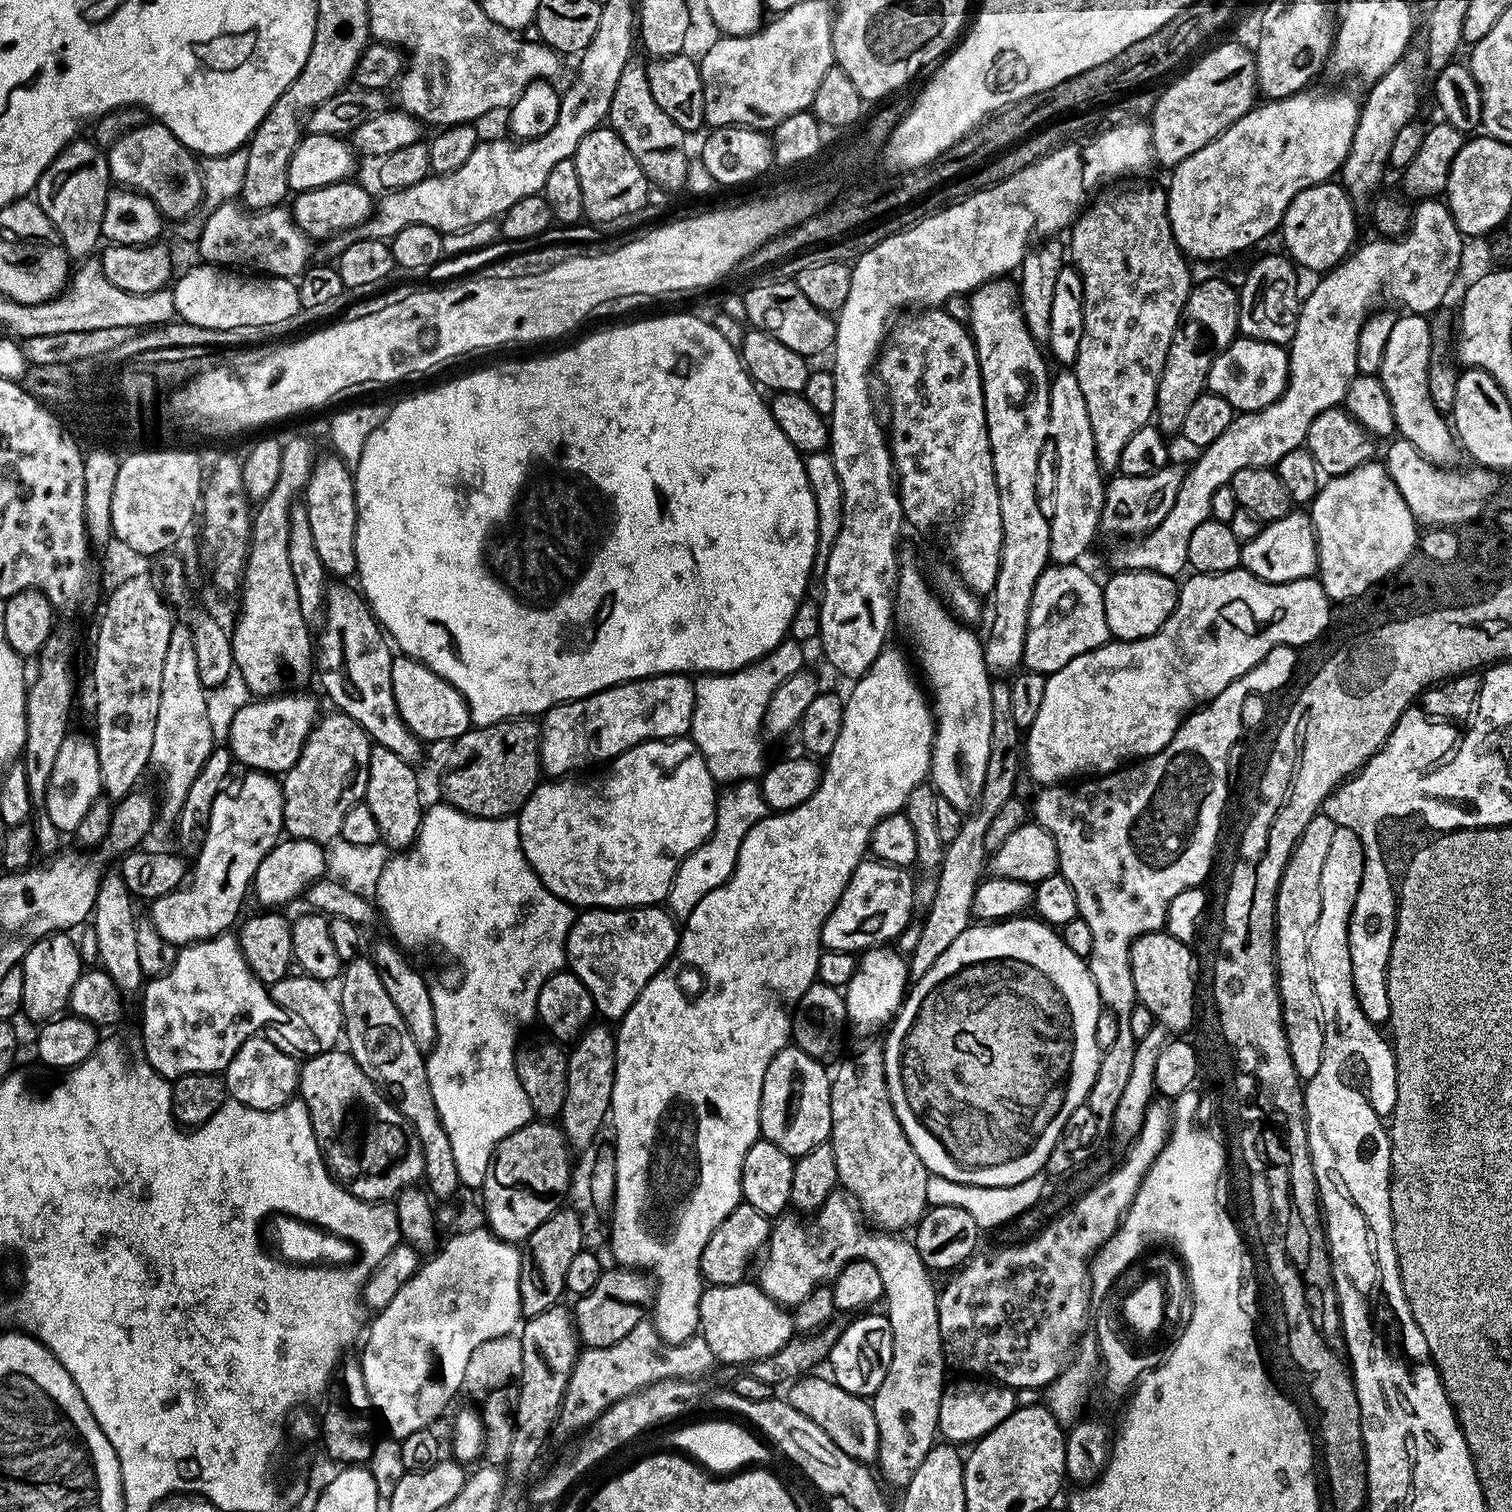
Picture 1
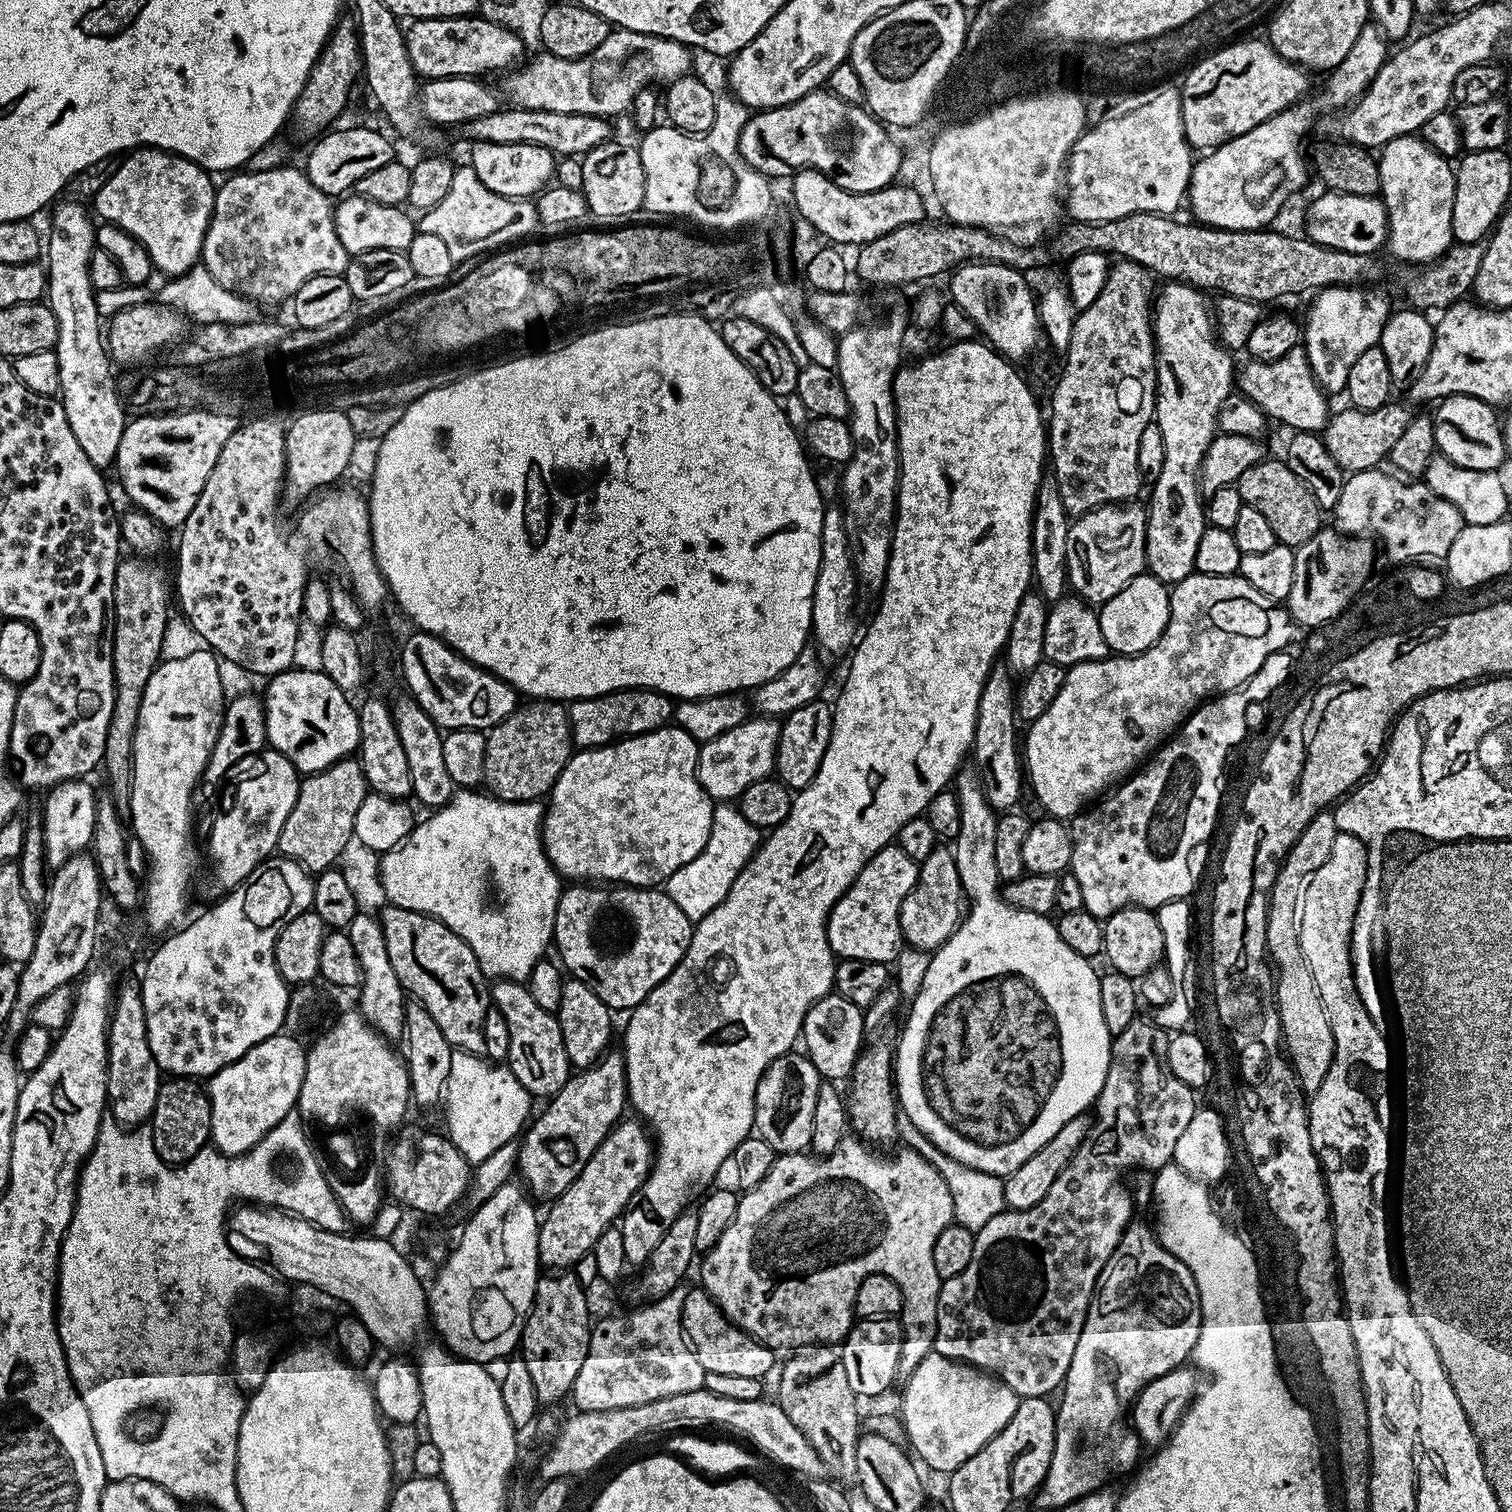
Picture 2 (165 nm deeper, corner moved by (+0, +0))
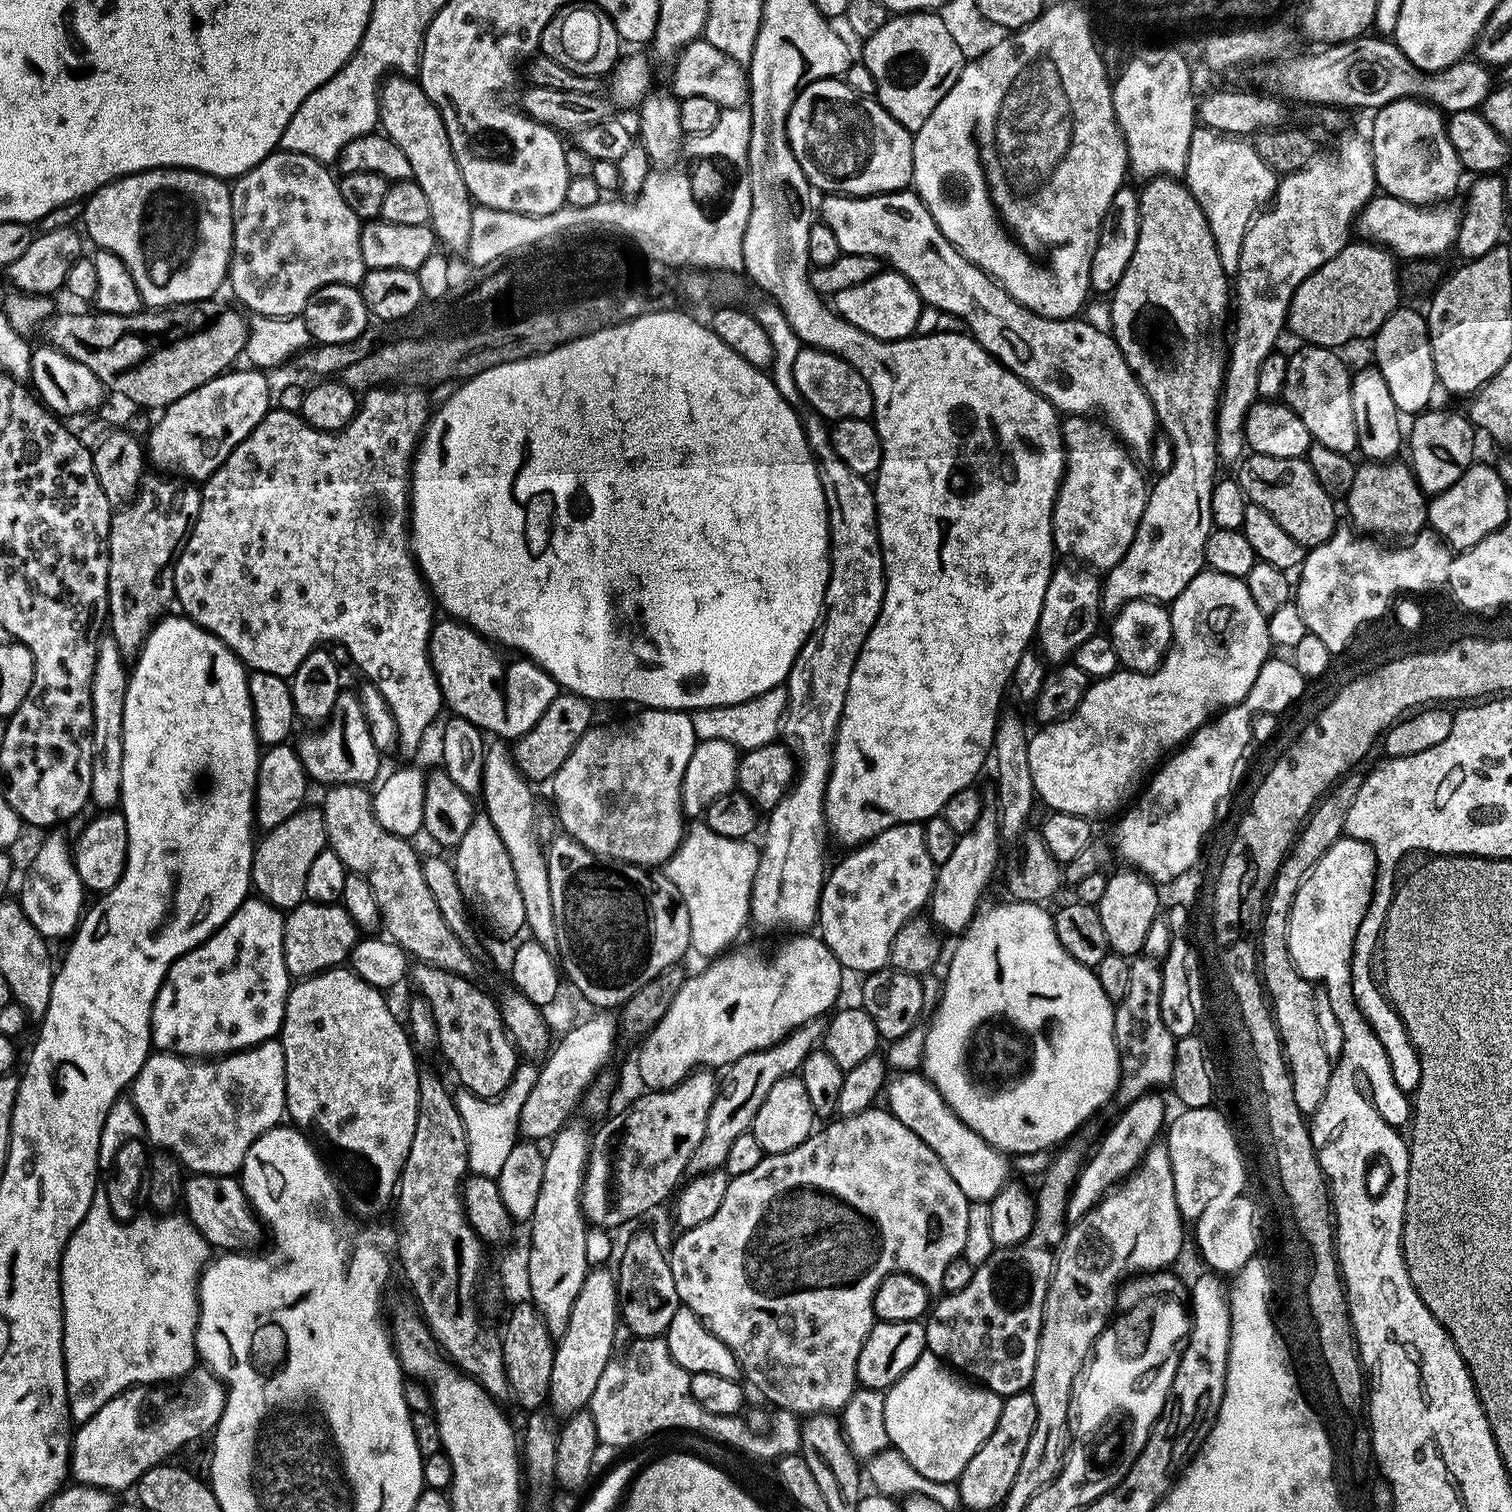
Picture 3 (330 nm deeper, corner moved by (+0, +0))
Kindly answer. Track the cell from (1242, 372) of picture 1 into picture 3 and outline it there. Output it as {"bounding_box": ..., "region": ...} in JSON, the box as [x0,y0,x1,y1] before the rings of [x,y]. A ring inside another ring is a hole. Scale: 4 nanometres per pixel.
{"bounding_box":[1283,346,1357,453],"region":[[[1304,346],[1301,349],[1301,352],[1288,356],[1283,399],[1294,410],[1294,414],[1306,422],[1306,430],[1310,430],[1315,443],[1330,446],[1330,450],[1355,453],[1357,444],[1353,407],[1350,404],[1350,369],[1333,349],[1315,346]]]}

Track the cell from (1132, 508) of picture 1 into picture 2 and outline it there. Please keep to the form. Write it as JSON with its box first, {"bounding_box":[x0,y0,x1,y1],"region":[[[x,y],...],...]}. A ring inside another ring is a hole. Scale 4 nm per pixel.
{"bounding_box":[1067,502,1147,606],"region":[[[1138,502],[1107,504],[1073,519],[1067,530],[1067,583],[1085,603],[1099,606],[1114,598],[1147,569],[1147,509]],[[1073,587],[1073,588],[1072,588]]]}

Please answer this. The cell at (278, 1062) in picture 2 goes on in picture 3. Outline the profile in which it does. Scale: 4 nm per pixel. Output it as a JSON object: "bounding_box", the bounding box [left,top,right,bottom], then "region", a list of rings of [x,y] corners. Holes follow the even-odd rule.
{"bounding_box":[130,1038,286,1176],"region":[[[273,1038],[263,1040],[261,1044],[255,1044],[252,1048],[246,1048],[239,1052],[221,1055],[219,1058],[185,1058],[171,1052],[153,1051],[148,1060],[142,1066],[136,1079],[130,1085],[130,1099],[138,1110],[147,1139],[156,1143],[157,1149],[170,1152],[189,1173],[203,1174],[206,1176],[230,1176],[239,1173],[240,1167],[244,1164],[246,1150],[254,1146],[254,1142],[262,1134],[266,1134],[272,1128],[277,1127],[285,1119],[286,1109],[284,1099],[286,1098],[286,1058],[282,1054],[282,1046],[279,1039]]]}

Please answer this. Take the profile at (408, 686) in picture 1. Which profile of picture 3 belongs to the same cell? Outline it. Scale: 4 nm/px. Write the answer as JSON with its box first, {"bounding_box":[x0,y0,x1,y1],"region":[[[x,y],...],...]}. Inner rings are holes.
{"bounding_box":[428,618,558,742],"region":[[[451,618],[437,619],[432,626],[432,633],[428,639],[428,657],[436,675],[440,692],[444,695],[444,703],[457,717],[468,719],[474,727],[485,733],[493,732],[493,737],[503,738],[508,742],[515,742],[527,734],[546,714],[546,706],[554,702],[558,694],[558,685],[553,676],[546,674],[546,670],[538,667],[533,660],[527,658],[512,658],[504,660],[505,653],[493,641],[479,636],[467,624]]]}

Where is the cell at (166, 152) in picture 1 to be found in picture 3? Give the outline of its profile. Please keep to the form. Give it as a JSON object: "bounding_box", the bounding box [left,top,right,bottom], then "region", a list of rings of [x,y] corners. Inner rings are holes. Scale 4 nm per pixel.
{"bounding_box":[82,168,232,310],"region":[[[148,168],[144,172],[132,172],[118,180],[111,180],[97,192],[87,197],[82,217],[83,231],[87,239],[97,245],[97,249],[113,252],[130,270],[130,278],[134,278],[134,286],[138,286],[141,305],[152,310],[174,308],[177,304],[197,304],[200,300],[210,300],[217,295],[220,287],[225,287],[228,278],[228,267],[232,261],[232,189],[219,176],[211,176],[205,172],[193,172],[186,168]]]}

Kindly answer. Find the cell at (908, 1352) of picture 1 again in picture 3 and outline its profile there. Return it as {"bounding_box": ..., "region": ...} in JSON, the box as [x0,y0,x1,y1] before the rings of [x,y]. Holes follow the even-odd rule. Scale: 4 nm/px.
{"bounding_box":[668,1106,970,1418],"region":[[[873,1106],[865,1112],[836,1118],[825,1124],[828,1125],[824,1132],[813,1131],[811,1136],[794,1146],[794,1150],[765,1154],[754,1170],[731,1177],[726,1186],[726,1198],[722,1198],[722,1206],[718,1206],[714,1218],[710,1218],[710,1222],[702,1222],[702,1226],[683,1229],[679,1233],[681,1236],[673,1242],[672,1252],[670,1248],[668,1256],[681,1305],[694,1310],[696,1317],[709,1328],[714,1338],[722,1338],[722,1342],[730,1346],[740,1363],[743,1379],[749,1385],[752,1383],[770,1403],[777,1404],[777,1409],[795,1412],[804,1418],[813,1413],[832,1414],[845,1409],[856,1391],[858,1355],[876,1323],[872,1296],[882,1278],[891,1272],[905,1272],[918,1278],[930,1290],[942,1289],[942,1274],[946,1274],[946,1266],[950,1266],[952,1260],[961,1259],[966,1246],[970,1207],[966,1194],[958,1190],[954,1178],[950,1178],[950,1170],[942,1166],[938,1154],[934,1154],[934,1150],[930,1150],[930,1146],[926,1146],[926,1142],[922,1142],[914,1130],[906,1130],[906,1126],[902,1126],[902,1122],[898,1122],[898,1118],[894,1118],[883,1107]]]}

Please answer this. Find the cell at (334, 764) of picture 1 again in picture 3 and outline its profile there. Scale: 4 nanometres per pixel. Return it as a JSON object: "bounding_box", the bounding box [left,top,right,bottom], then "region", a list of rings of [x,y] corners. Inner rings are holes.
{"bounding_box":[251,807,328,910],"region":[[[301,807],[286,822],[265,831],[254,848],[251,887],[259,899],[281,910],[291,910],[305,903],[306,873],[328,843],[326,822],[319,807]]]}

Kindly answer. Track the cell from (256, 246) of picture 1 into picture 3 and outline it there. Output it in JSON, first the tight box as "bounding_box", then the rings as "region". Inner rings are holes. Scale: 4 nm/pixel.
{"bounding_box":[227,150,366,316],"region":[[[273,150],[264,157],[262,162],[255,164],[249,172],[245,172],[231,185],[232,261],[228,267],[227,283],[230,288],[232,284],[233,294],[249,308],[249,313],[257,316],[300,316],[308,299],[318,290],[322,290],[322,286],[327,284],[351,284],[356,286],[364,279],[366,269],[362,262],[362,242],[360,241],[360,225],[362,221],[359,216],[354,214],[354,210],[350,210],[350,206],[346,206],[337,177],[335,175],[332,177],[328,171],[329,169],[325,165],[318,163],[317,160],[310,158],[306,154]]]}

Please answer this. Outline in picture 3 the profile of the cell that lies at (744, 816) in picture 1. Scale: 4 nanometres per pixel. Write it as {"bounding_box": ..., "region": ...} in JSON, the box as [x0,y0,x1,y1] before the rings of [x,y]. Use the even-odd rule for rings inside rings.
{"bounding_box":[662,822,760,958],"region":[[[692,822],[687,825],[684,839],[678,850],[662,865],[662,875],[678,890],[682,902],[686,906],[686,914],[690,914],[690,948],[694,953],[704,958],[715,958],[731,949],[732,942],[739,938],[740,931],[750,920],[750,898],[754,874],[758,872],[760,848],[752,845],[751,839],[722,838],[722,834],[714,834],[710,826],[702,822]]]}

